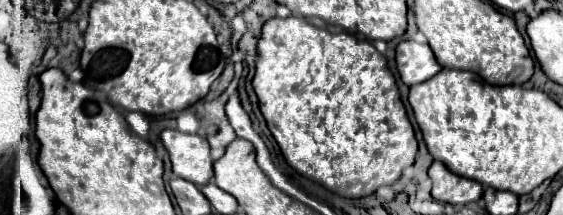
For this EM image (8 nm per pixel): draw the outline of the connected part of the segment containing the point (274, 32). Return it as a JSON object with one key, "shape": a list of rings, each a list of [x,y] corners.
{"shape":[[[298,16],[272,18],[272,20],[268,20],[264,24],[262,36],[258,40],[258,62],[256,62],[256,74],[254,74],[252,86],[254,86],[254,92],[258,96],[260,110],[262,110],[264,118],[266,118],[266,122],[268,122],[268,128],[270,128],[272,136],[276,138],[276,142],[278,142],[284,158],[286,158],[286,162],[298,174],[302,174],[304,178],[308,178],[312,182],[318,182],[320,186],[324,186],[326,190],[330,190],[334,194],[340,194],[344,198],[364,198],[364,196],[370,196],[380,186],[394,184],[400,178],[402,170],[408,168],[410,164],[414,164],[414,156],[418,152],[418,142],[416,142],[416,136],[414,136],[414,128],[412,128],[412,124],[410,124],[410,120],[406,116],[406,108],[404,108],[404,104],[400,100],[400,92],[398,92],[396,80],[394,80],[392,72],[386,66],[386,58],[368,40],[358,40],[356,36],[346,34],[346,32],[330,34],[328,30],[316,28],[316,26],[308,24],[304,18],[298,18]]]}

